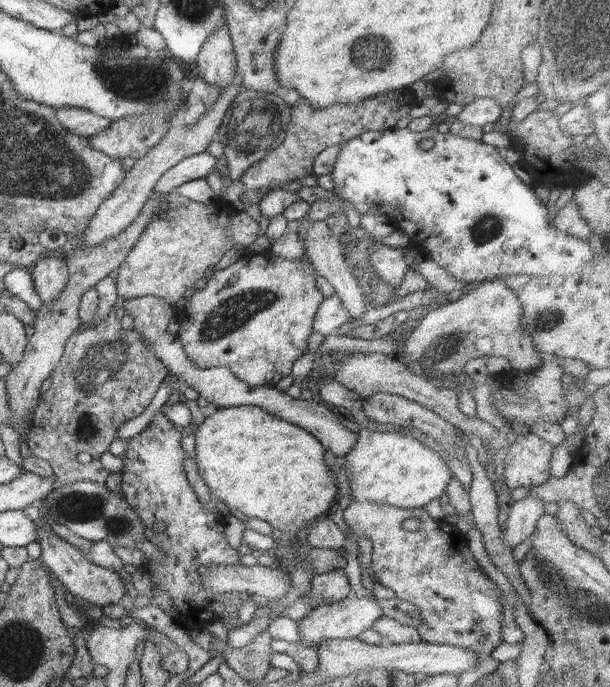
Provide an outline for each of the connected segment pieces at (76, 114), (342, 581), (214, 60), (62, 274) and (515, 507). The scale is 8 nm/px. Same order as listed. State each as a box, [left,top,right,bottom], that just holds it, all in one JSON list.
[[55,106,111,138],[302,569,353,604],[195,24,237,91],[30,253,70,304],[502,496,546,548]]

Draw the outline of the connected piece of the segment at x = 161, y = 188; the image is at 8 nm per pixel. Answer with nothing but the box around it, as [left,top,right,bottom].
[154,151,218,194]

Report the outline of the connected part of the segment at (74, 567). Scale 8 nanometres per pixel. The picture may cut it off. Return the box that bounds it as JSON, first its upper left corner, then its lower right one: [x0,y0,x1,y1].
[37,526,126,609]

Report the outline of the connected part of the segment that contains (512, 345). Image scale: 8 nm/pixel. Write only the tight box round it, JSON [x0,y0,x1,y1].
[397,277,543,384]

